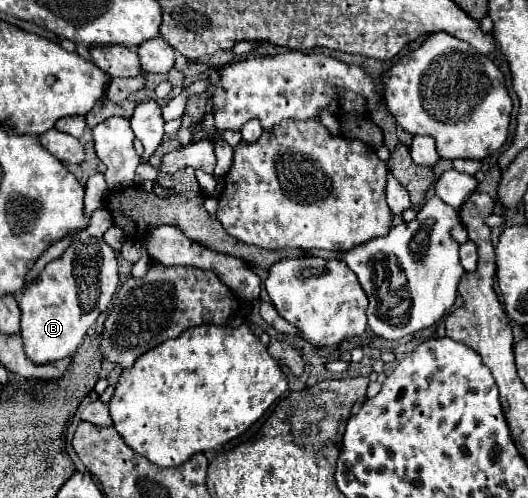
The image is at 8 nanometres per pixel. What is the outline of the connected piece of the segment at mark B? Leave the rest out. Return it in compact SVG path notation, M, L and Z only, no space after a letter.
M98 207L92 215L90 227L74 239L60 259L50 261L40 277L22 293L18 301L22 311L22 341L26 357L32 363L46 365L74 355L88 329L94 327L98 315L112 301L112 295L118 289L118 265L116 253L102 239L110 227L110 211L106 207Z

